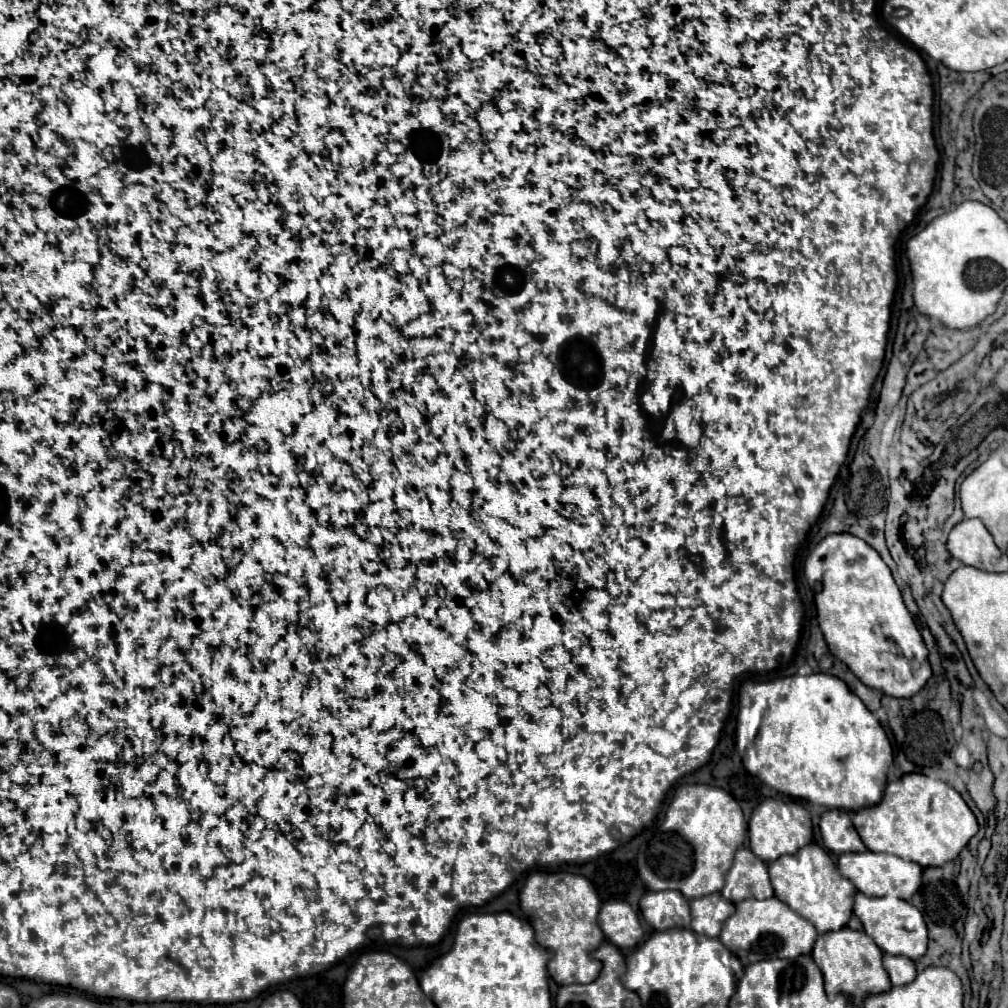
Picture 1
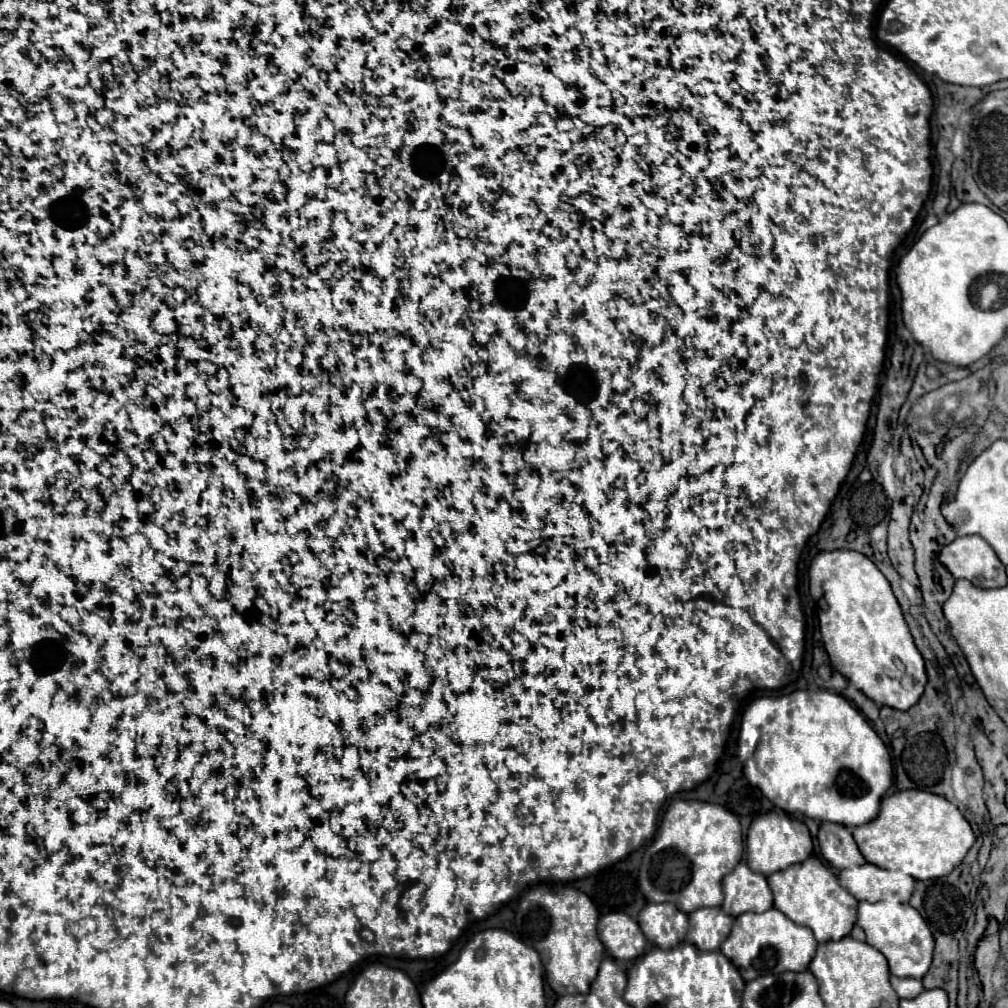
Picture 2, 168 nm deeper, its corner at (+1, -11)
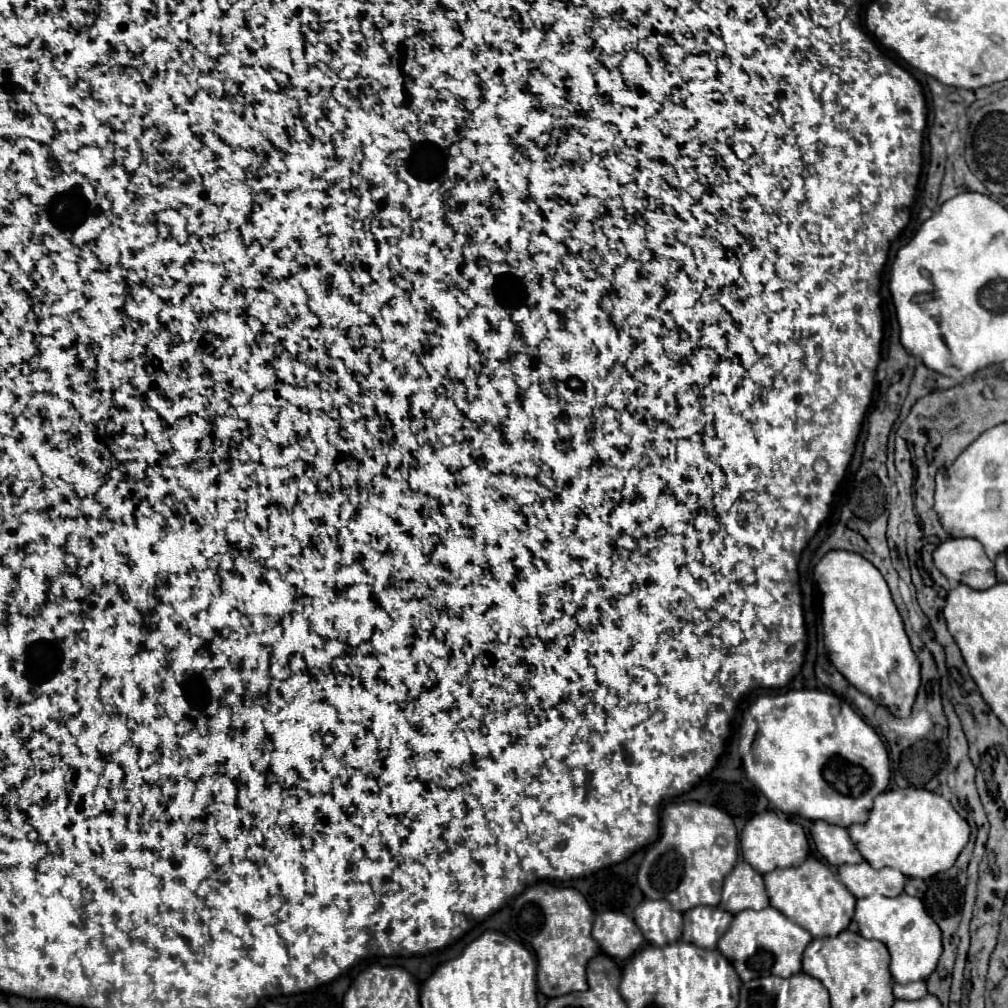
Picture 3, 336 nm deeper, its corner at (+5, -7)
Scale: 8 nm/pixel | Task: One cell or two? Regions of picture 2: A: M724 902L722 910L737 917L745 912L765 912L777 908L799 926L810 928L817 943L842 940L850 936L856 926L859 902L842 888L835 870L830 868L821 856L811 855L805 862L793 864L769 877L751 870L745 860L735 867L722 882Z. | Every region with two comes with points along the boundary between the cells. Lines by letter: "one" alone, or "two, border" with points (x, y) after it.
A: two, border (768, 877), (768, 887), (772, 893), (774, 906)

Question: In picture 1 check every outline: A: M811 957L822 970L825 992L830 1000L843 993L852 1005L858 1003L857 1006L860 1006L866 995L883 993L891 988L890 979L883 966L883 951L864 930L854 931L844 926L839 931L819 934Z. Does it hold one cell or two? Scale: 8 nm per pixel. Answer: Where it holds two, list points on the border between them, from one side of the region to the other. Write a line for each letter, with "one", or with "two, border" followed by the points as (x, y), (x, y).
A: one

